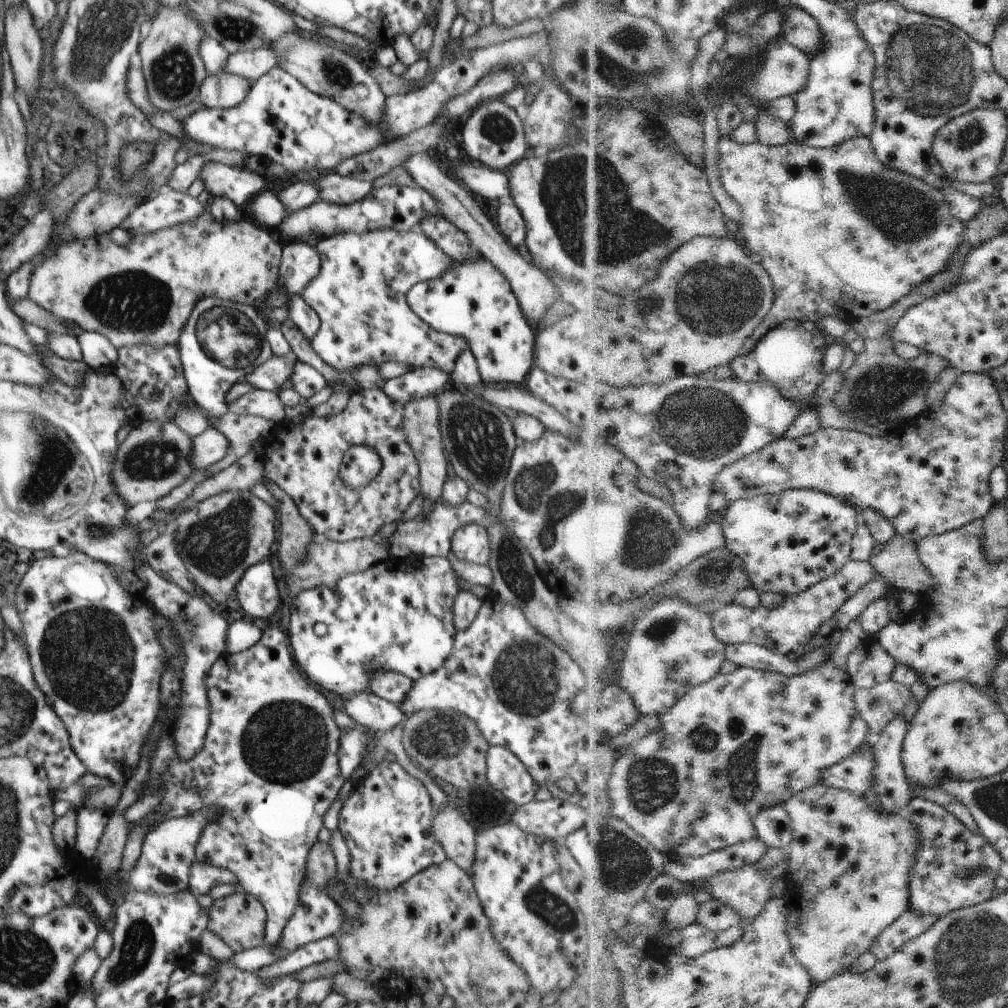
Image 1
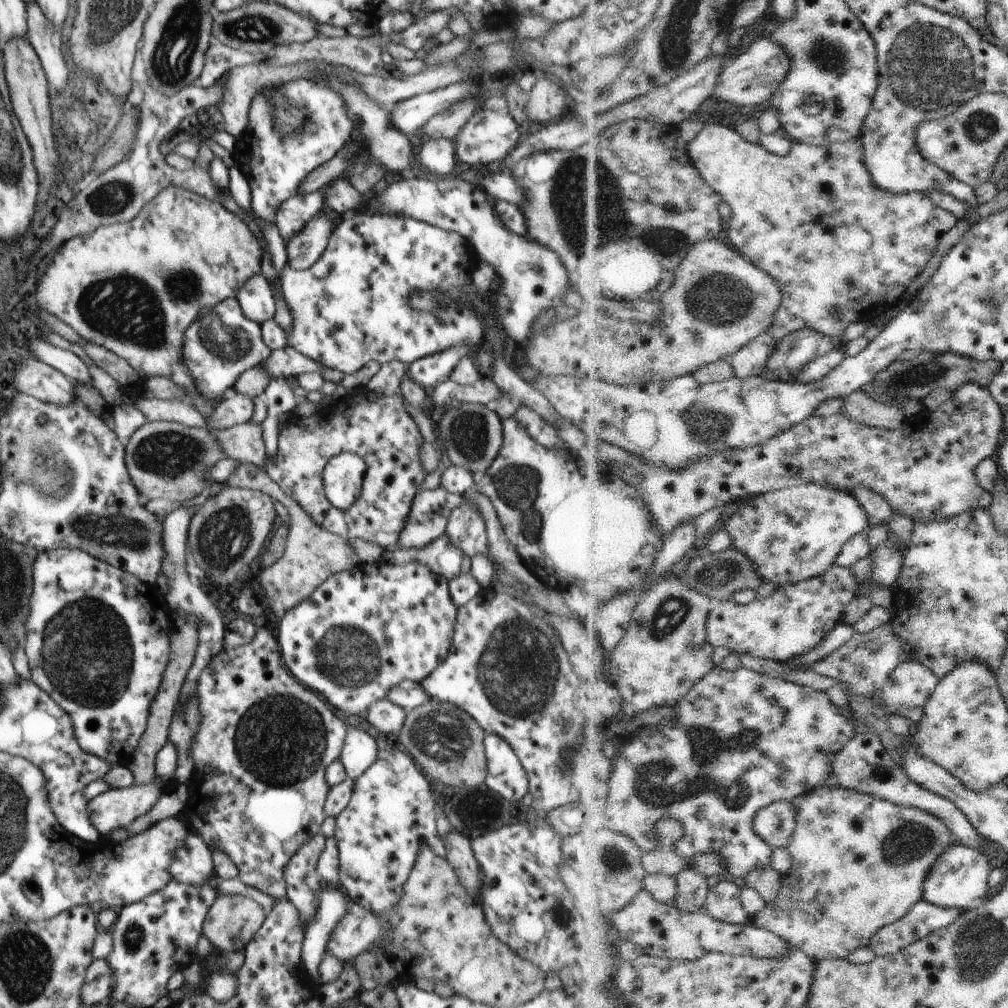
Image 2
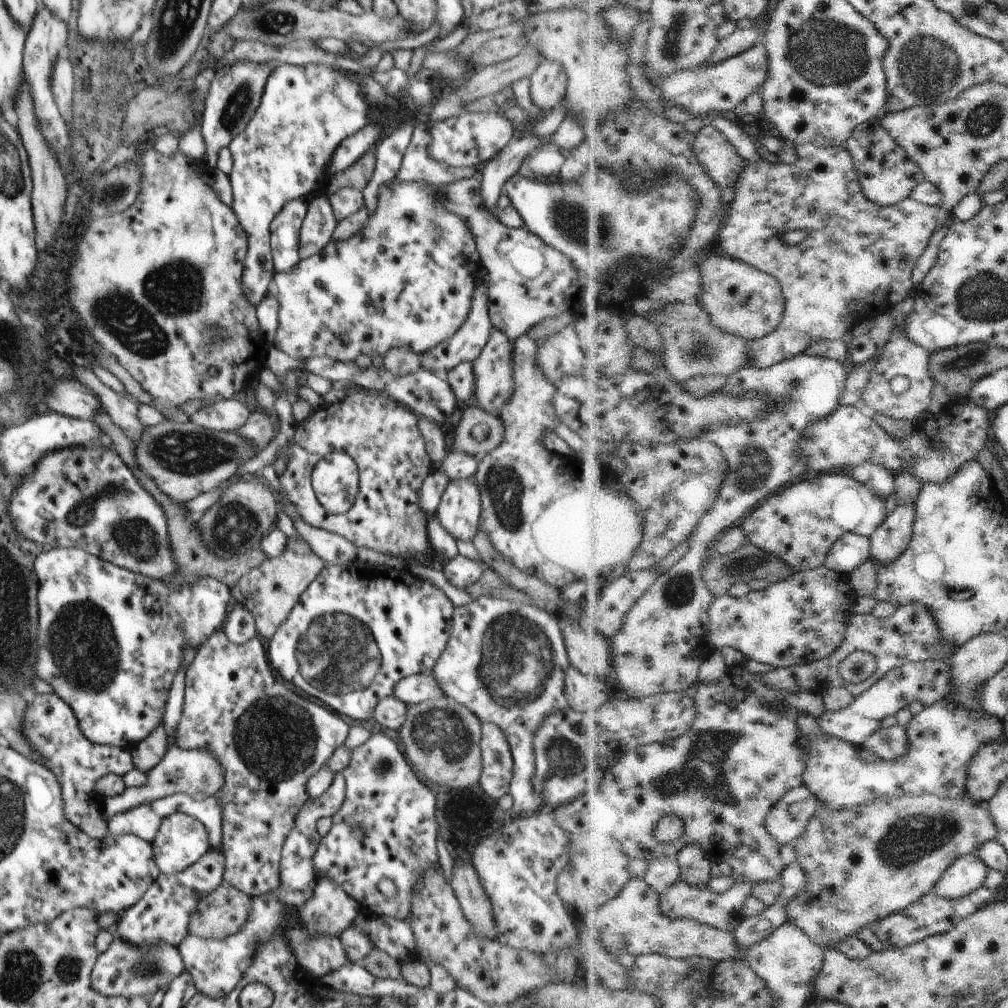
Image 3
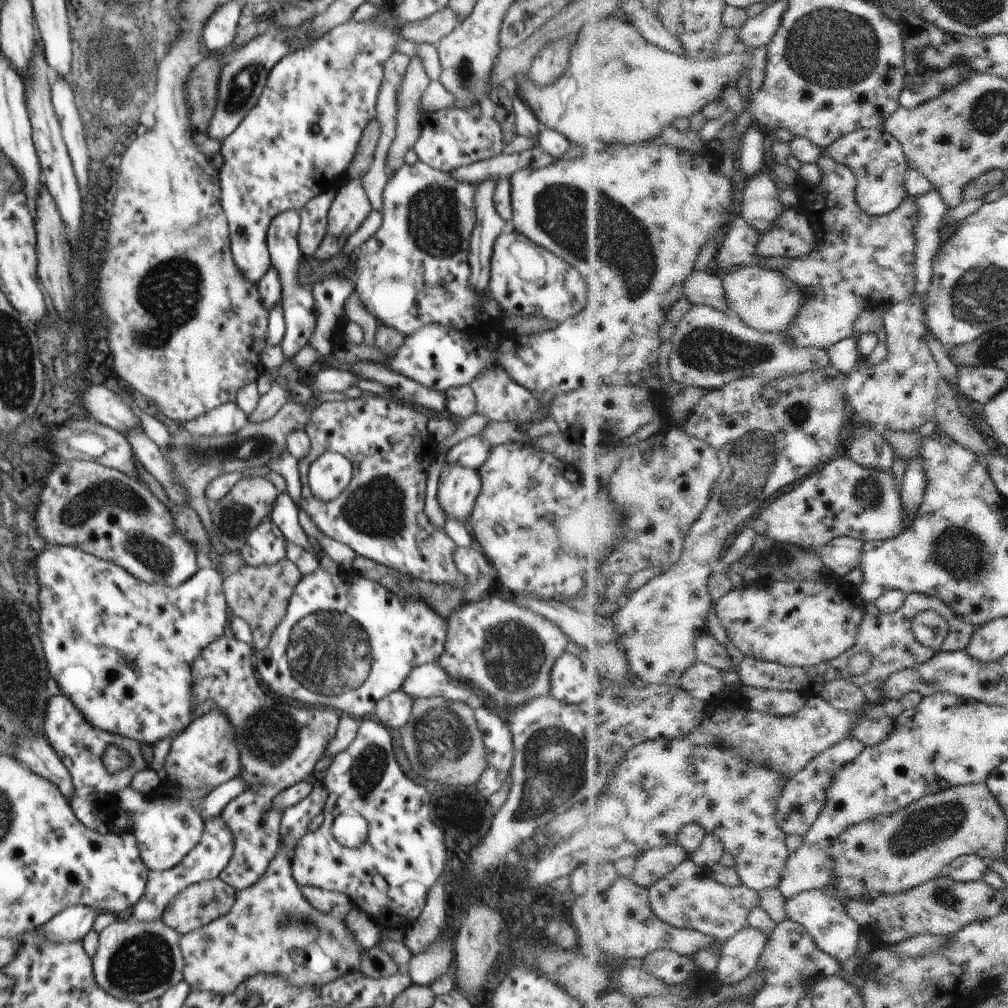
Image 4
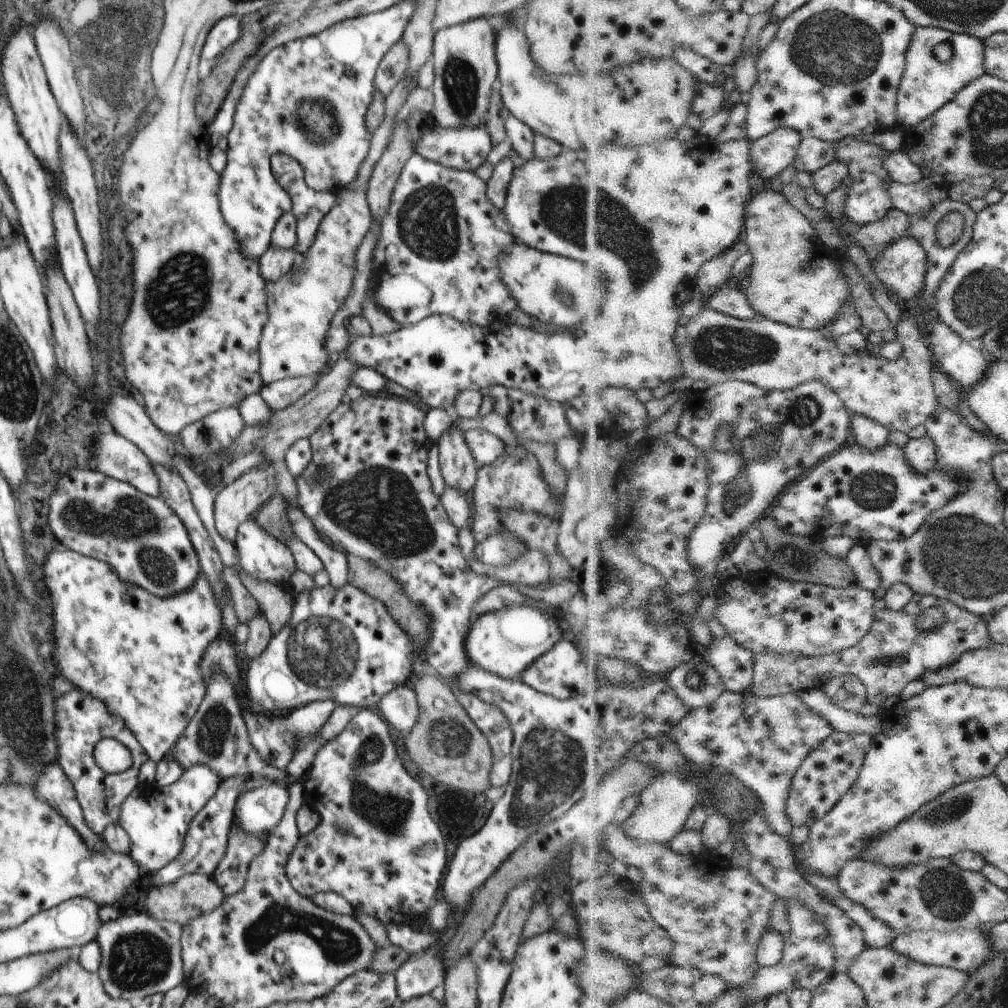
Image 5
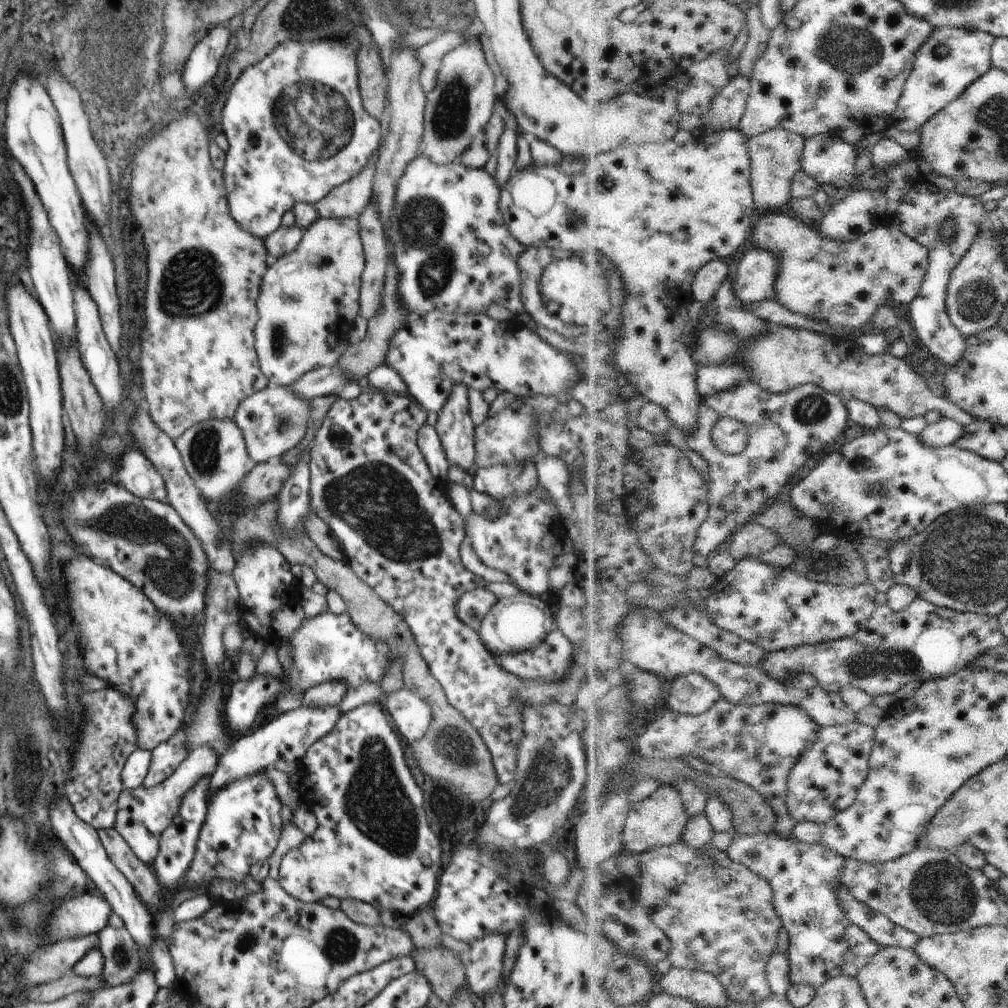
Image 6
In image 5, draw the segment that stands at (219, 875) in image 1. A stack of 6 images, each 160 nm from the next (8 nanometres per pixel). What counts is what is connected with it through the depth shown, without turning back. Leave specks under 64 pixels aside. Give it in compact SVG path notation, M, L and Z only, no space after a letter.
M194 765L182 773L180 780L168 786L139 782L124 799L119 810L118 823L128 833L128 853L145 878L165 867L179 855L189 824L216 794L220 783L221 778L206 765Z

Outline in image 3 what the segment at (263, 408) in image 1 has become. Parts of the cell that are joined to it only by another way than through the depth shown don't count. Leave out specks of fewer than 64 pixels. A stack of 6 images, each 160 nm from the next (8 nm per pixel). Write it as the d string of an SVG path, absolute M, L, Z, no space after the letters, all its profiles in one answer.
M232 398L206 405L189 418L192 424L212 432L233 432L246 424L250 414L246 404Z

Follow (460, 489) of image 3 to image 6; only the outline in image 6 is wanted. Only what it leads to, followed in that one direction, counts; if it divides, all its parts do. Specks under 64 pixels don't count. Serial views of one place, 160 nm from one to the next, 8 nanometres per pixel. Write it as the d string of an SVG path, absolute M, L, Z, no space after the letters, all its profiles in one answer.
M455 385L432 427L438 433L449 465L468 470L475 463L475 424L469 413L468 388Z

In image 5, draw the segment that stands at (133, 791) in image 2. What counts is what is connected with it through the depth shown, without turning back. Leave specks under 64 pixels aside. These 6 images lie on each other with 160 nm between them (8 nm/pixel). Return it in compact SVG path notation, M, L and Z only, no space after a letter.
M218 671L213 674L206 685L205 695L198 707L198 712L194 713L193 719L188 723L182 736L169 750L169 755L184 770L194 765L206 765L216 772L221 780L238 775L263 774L272 778L273 784L288 786L286 779L288 774L264 762L252 746L235 688L227 676Z

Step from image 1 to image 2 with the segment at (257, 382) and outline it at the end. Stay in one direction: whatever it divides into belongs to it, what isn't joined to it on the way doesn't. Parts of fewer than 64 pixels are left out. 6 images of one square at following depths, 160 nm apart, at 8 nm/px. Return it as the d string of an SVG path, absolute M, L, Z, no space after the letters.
M288 346L272 351L272 354L262 364L271 378L287 379L290 376L298 377L306 373L316 372L316 374L320 374L324 370L320 362L310 360Z

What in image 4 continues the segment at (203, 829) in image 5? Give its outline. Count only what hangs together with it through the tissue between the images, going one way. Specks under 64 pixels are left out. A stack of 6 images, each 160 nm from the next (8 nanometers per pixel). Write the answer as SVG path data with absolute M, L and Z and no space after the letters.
M216 816L212 820L204 820L204 830L200 842L180 860L176 867L166 871L150 871L146 882L146 887L142 898L131 908L132 916L140 922L151 922L152 920L162 921L162 914L166 912L174 903L174 898L188 888L190 884L196 884L200 880L211 880L219 878L220 872L226 868L231 860L234 851L232 832L224 823L221 816Z

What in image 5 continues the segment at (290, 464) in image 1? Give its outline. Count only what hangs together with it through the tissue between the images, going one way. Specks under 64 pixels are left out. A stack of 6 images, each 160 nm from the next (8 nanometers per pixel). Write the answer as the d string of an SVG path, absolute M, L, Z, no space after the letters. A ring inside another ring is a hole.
M362 394L359 398L351 400L350 403L340 403L338 408L334 409L334 412L330 413L330 416L326 417L326 420L322 421L322 424L318 427L318 430L311 434L308 440L311 442L312 458L310 464L298 475L295 476L295 483L297 484L297 505L302 509L302 512L311 520L311 523L316 527L316 530L326 537L329 537L333 541L334 545L342 548L348 555L352 554L357 557L362 557L374 563L381 569L386 569L398 582L399 585L407 592L409 599L418 603L431 618L431 637L425 643L424 650L422 652L422 658L424 665L434 671L437 676L440 676L444 682L450 687L450 690L456 695L459 703L466 709L469 717L477 724L477 727L482 731L482 734L488 739L492 756L493 765L491 773L489 774L491 787L506 786L510 780L510 773L512 772L512 755L511 748L513 745L513 732L511 731L510 725L507 722L507 718L502 714L499 708L494 707L487 702L484 702L480 697L475 694L463 693L461 689L457 687L455 683L455 676L464 669L467 669L472 665L465 651L465 636L467 630L470 628L473 620L472 612L475 602L489 590L497 587L501 584L497 579L492 579L486 576L477 575L472 571L472 568L468 565L468 562L462 556L460 544L458 543L458 529L455 524L448 518L444 507L442 506L441 500L434 494L432 483L430 482L427 473L427 456L429 453L429 440L423 425L425 419L426 409L420 405L408 400L404 397L397 397L384 394ZM330 467L333 470L333 474L327 479L322 481L317 480L317 474L322 469Z

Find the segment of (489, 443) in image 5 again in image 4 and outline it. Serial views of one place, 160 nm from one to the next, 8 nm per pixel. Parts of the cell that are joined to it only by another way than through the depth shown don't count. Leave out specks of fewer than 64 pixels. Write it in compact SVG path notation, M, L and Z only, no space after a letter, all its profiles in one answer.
M470 436L446 449L446 461L478 471L490 456L492 446L482 436Z

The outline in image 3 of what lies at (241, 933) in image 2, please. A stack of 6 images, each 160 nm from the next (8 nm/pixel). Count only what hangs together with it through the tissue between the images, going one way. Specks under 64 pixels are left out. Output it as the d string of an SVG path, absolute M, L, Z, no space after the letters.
M226 880L220 884L217 890L209 893L197 907L197 910L190 916L189 935L204 939L223 940L228 936L237 934L249 920L253 898L237 890Z

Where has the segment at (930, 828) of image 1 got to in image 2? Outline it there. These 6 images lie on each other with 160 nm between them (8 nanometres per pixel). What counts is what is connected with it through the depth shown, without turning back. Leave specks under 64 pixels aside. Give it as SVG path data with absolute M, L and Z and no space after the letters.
M957 840L954 846L944 852L944 856L940 856L938 864L930 872L930 878L926 880L925 900L943 908L970 908L976 900L988 896L988 882L994 869L990 858L984 852Z

